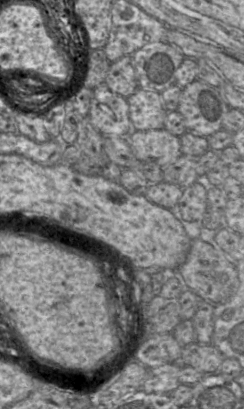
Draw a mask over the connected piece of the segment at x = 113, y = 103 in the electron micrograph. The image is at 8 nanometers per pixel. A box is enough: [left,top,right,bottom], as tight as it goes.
[88,83,132,137]

